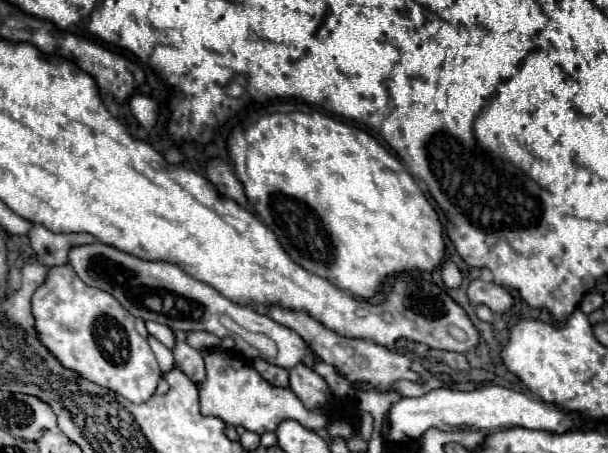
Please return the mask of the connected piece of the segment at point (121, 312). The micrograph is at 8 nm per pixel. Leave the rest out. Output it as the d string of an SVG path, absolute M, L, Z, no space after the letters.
M71 264L49 268L43 286L33 294L31 314L39 340L67 370L75 370L89 382L121 394L135 404L147 402L155 394L161 370L147 340L135 330L135 316L105 290L87 286Z

